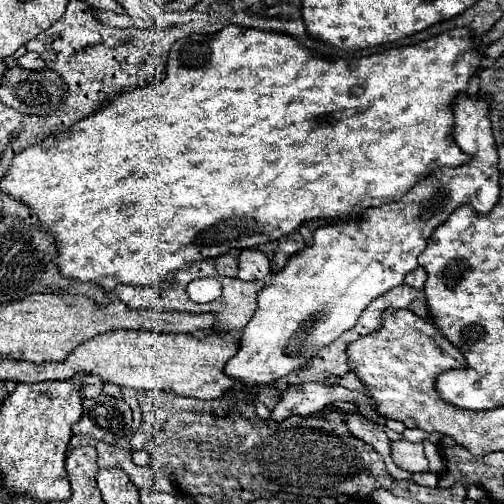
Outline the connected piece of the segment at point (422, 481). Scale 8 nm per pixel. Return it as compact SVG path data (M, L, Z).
M414 473L412 475L412 481L416 481L418 485L424 485L424 487L436 487L436 483L438 483L438 475L434 475L434 473Z

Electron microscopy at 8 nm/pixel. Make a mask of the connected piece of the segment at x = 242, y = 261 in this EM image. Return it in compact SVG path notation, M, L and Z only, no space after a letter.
M252 247L252 249L244 249L238 253L238 279L260 281L270 273L272 273L270 261L260 249Z

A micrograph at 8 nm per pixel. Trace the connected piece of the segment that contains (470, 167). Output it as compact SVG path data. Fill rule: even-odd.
M462 95L454 105L454 139L458 147L472 157L470 163L450 169L450 177L430 175L424 181L418 181L402 201L392 205L380 205L366 209L358 219L334 221L314 231L314 245L306 247L298 255L290 257L286 267L278 273L272 273L270 283L258 295L258 309L250 323L240 333L240 349L226 363L224 373L232 379L238 379L246 387L254 385L272 385L276 379L286 377L294 369L300 369L306 359L300 353L308 353L308 361L338 335L352 329L360 313L380 295L390 291L396 285L404 283L408 271L418 267L418 255L424 251L432 231L442 225L450 213L454 213L462 203L472 203L478 213L488 213L498 203L500 197L500 171L496 165L496 145L492 137L492 127L488 121L488 103L482 99Z

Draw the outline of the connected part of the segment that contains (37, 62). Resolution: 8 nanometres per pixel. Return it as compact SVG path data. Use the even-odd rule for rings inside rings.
M26 53L24 57L18 59L18 65L24 67L24 69L38 69L38 71L40 69L46 69L44 59L40 55L36 55L36 53Z

